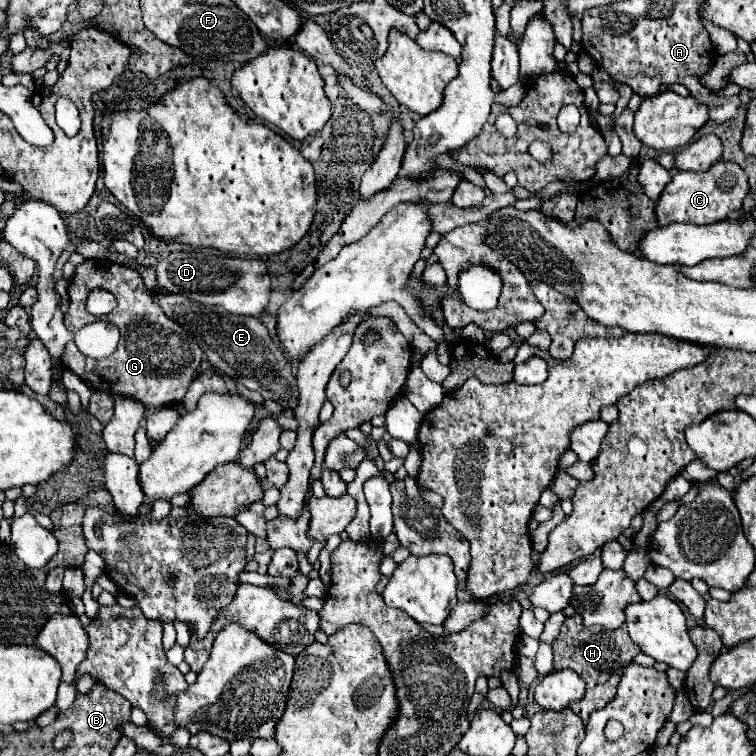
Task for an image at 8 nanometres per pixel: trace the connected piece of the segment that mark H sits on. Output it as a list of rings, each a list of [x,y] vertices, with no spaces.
[[[579,613],[569,617],[561,625],[561,633],[557,635],[557,639],[553,641],[551,647],[553,647],[553,655],[555,655],[555,667],[569,667],[579,677],[583,677],[583,681],[587,685],[583,699],[573,701],[573,705],[569,705],[583,721],[589,719],[589,713],[593,713],[595,709],[603,709],[615,697],[615,689],[619,685],[623,669],[641,651],[639,645],[629,637],[625,625],[621,625],[619,629],[613,629],[613,631],[607,631],[597,625],[585,627],[583,617]]]

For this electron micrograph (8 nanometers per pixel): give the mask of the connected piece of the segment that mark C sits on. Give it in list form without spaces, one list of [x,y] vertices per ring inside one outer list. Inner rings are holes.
[[[717,161],[705,173],[693,171],[679,171],[663,189],[655,215],[659,225],[677,223],[695,223],[695,225],[709,225],[715,221],[723,221],[729,213],[739,211],[743,207],[743,199],[749,193],[749,183],[745,171],[737,163]]]

